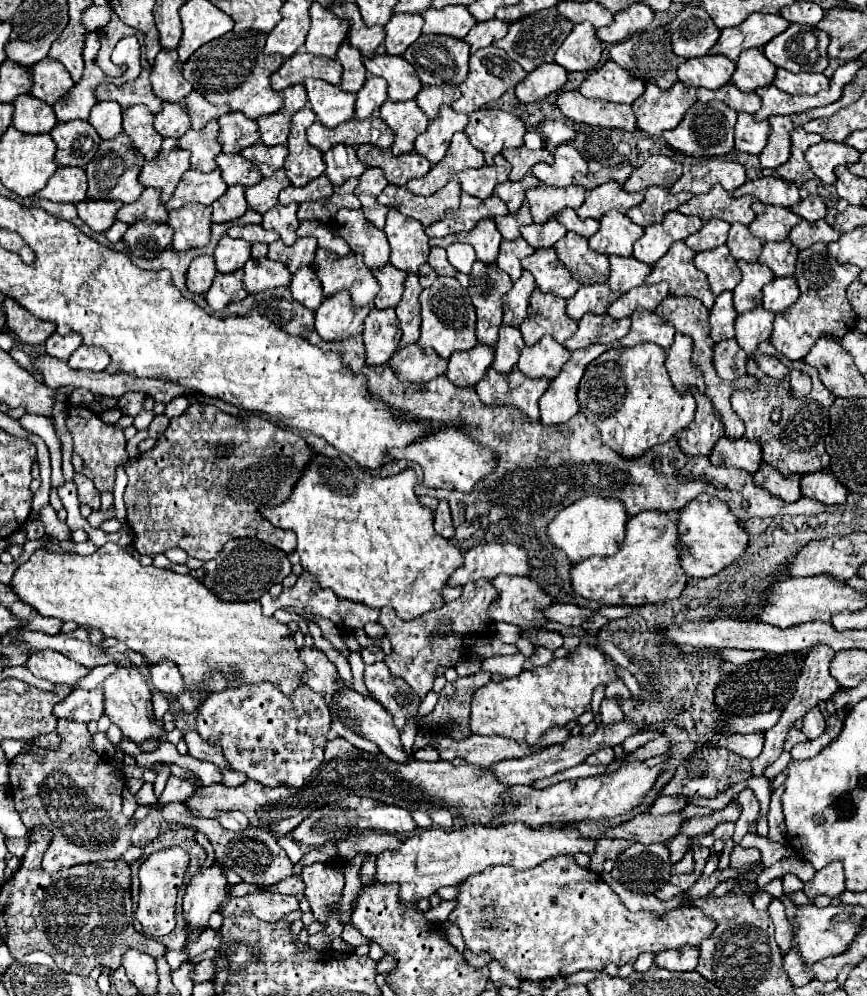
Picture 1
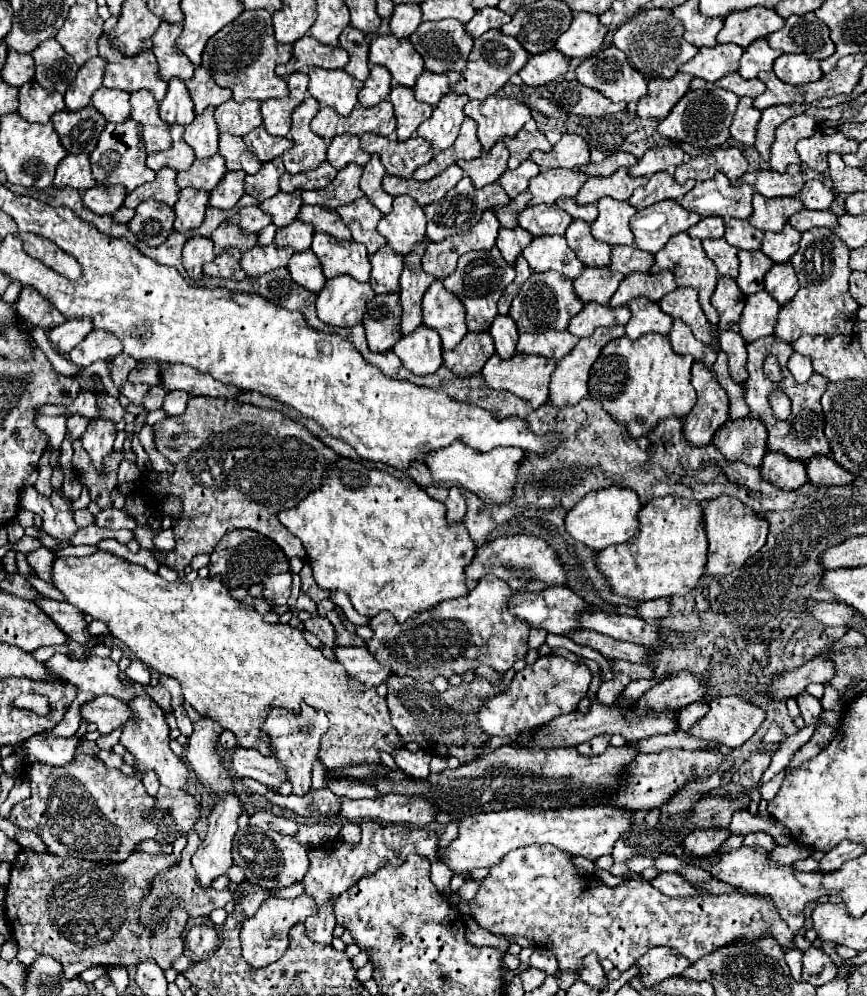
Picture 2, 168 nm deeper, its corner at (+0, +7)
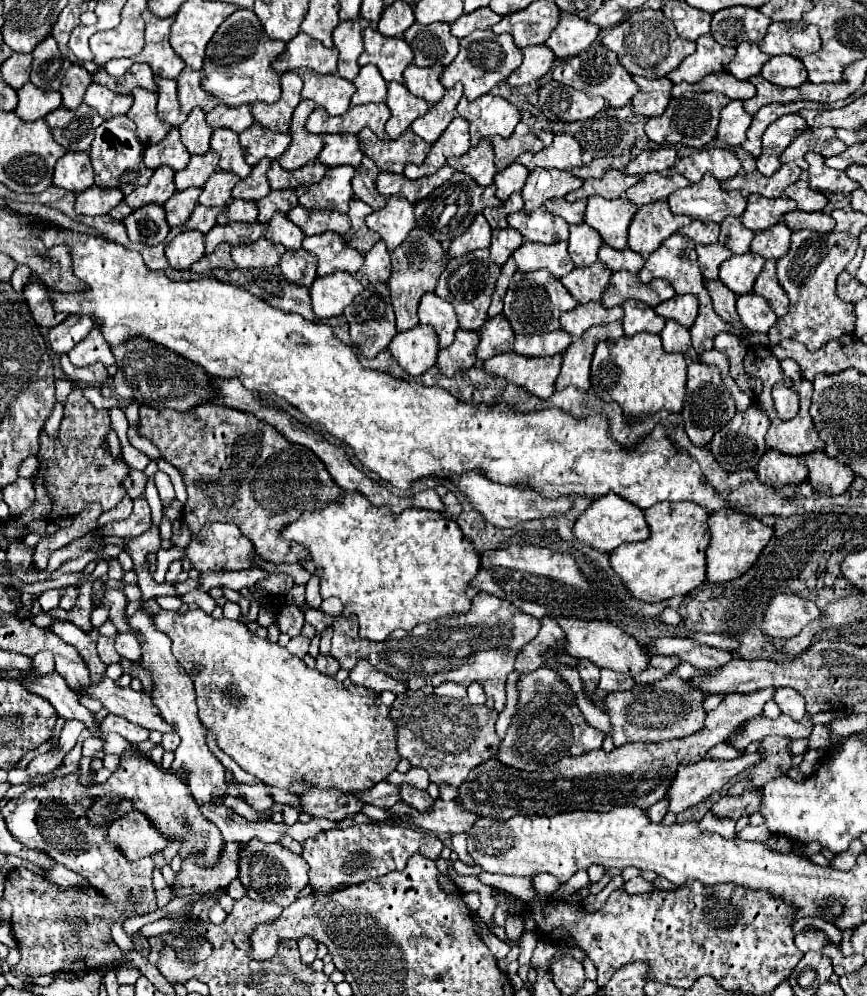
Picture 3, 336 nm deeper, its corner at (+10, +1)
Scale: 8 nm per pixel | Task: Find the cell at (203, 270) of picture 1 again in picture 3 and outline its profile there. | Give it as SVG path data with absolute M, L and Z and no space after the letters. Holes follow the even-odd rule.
M184 231L174 237L172 243L166 247L166 257L172 269L186 271L192 263L204 257L204 235L198 231Z

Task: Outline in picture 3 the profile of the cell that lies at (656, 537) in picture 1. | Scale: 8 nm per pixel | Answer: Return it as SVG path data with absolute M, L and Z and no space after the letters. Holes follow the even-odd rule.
M684 501L684 503L658 503L650 509L644 511L646 515L646 523L650 527L650 537L640 541L640 543L624 543L620 547L616 547L610 553L610 565L616 571L616 575L622 579L624 585L628 585L628 591L634 599L644 601L644 603L658 603L658 601L666 601L674 595L686 595L690 593L694 587L698 587L700 583L704 583L706 579L706 557L704 551L708 547L708 525L706 525L706 511L702 507L698 507L692 501Z

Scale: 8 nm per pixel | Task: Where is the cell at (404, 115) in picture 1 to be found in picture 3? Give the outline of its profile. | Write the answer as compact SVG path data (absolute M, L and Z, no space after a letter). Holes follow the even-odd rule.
M388 83L388 99L386 105L390 109L390 119L386 121L386 135L390 139L398 139L414 119L422 117L428 111L428 105L424 99L416 99L406 91L400 83Z

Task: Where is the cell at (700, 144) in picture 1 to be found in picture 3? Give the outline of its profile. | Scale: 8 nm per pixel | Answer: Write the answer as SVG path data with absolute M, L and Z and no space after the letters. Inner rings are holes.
M690 93L682 97L674 97L668 103L668 109L646 123L646 135L656 145L686 145L694 149L706 147L716 137L716 127L720 121L720 111L726 107L730 99L722 93Z

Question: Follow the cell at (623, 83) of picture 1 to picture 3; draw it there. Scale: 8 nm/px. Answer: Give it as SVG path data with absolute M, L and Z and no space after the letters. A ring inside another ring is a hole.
M594 45L588 51L582 51L576 57L558 63L554 67L552 75L556 81L570 85L574 89L580 89L588 97L596 97L596 95L604 97L608 101L608 105L612 105L612 107L624 107L638 93L638 85L632 81L632 77L626 73L626 69L618 63L618 57L602 45Z

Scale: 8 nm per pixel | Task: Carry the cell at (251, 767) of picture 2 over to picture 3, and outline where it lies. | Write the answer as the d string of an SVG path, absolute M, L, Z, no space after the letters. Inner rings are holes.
M380 781L374 785L374 789L366 789L366 791L354 791L356 797L364 799L364 803L376 805L376 807L392 807L396 801L400 801L400 793L396 785L390 785L386 781Z

